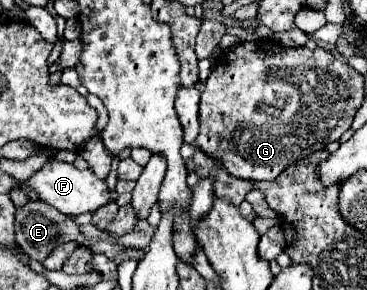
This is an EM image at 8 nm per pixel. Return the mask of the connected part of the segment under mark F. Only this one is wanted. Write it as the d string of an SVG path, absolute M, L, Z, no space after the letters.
M56 159L46 161L34 175L30 175L26 179L26 187L30 191L34 191L42 201L50 203L64 215L72 215L72 217L86 213L86 211L96 211L98 207L110 203L108 185L102 179L98 179L90 169L80 171L72 163L64 163L64 161L56 161Z

